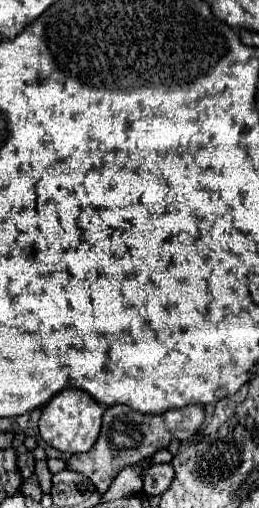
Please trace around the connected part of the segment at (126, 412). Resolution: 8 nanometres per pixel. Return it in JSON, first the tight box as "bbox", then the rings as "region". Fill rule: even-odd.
{"bbox":[67,404,205,492],"region":[[[123,404],[109,406],[103,416],[103,428],[99,434],[99,440],[87,454],[75,454],[67,460],[67,468],[85,474],[99,492],[107,492],[111,482],[115,480],[117,472],[125,466],[139,464],[147,458],[151,458],[157,450],[167,448],[173,438],[179,438],[181,442],[191,440],[199,428],[205,422],[205,406],[185,406],[167,410],[163,414],[143,414],[135,412]]]}

